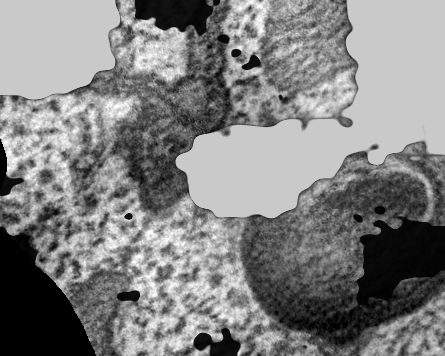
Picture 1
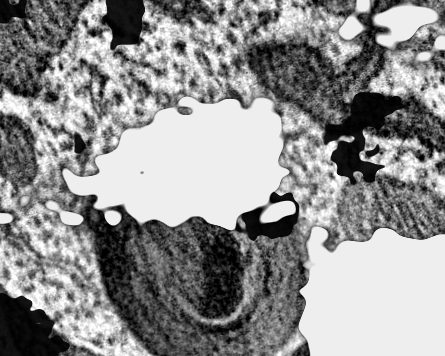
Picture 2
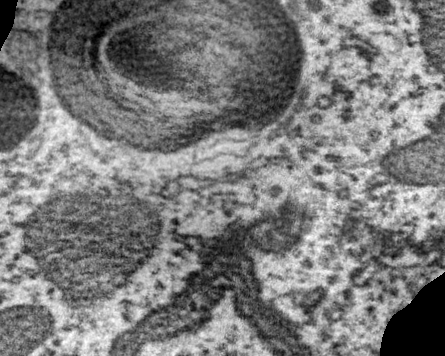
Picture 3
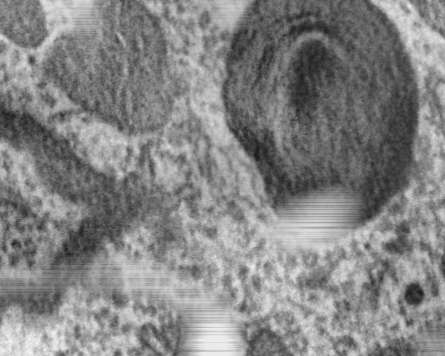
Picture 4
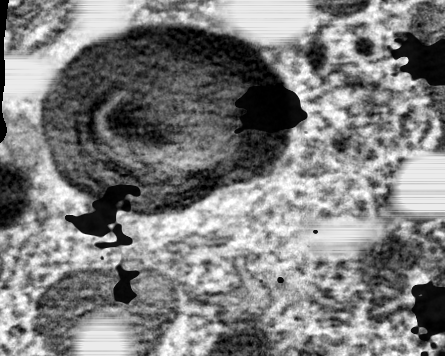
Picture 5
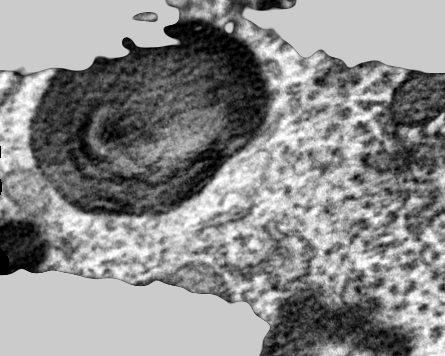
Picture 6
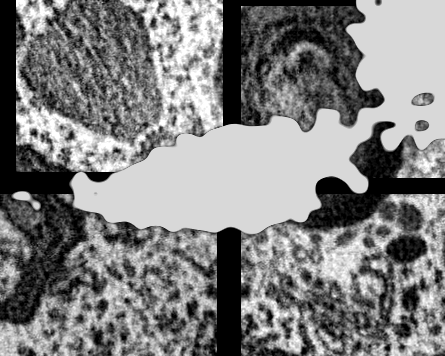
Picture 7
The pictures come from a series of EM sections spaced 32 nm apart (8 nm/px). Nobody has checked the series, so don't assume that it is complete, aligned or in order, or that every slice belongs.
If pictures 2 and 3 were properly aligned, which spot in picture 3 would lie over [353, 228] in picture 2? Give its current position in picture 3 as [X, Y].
[117, 202]

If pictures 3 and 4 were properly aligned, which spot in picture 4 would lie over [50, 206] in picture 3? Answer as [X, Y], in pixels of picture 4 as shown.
[146, 17]

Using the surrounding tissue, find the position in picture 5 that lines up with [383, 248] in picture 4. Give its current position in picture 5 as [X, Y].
[316, 72]

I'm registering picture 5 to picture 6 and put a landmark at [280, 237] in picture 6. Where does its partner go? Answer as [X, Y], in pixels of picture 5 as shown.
[245, 277]

